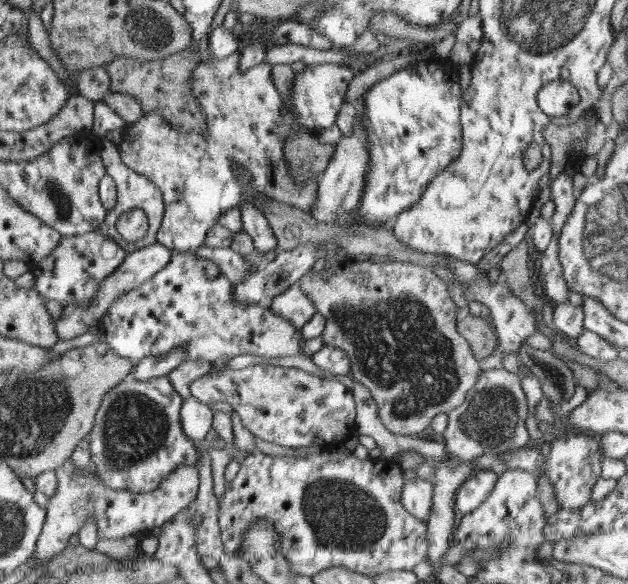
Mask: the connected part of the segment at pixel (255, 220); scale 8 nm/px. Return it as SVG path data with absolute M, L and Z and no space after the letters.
M250 200L240 204L238 208L244 221L243 233L248 234L252 238L255 251L264 254L264 252L277 250L277 237L260 208L252 204Z

